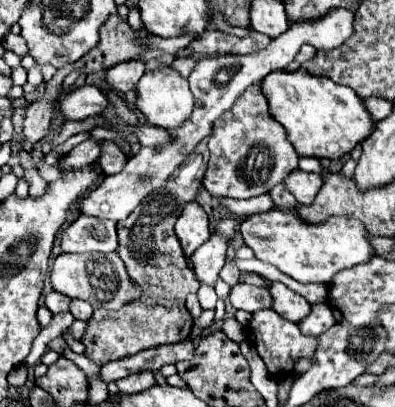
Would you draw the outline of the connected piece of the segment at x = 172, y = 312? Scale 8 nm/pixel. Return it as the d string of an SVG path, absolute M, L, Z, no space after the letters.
M206 137L194 147L190 155L186 155L182 165L158 191L152 191L130 213L128 219L118 221L118 255L124 261L130 279L142 289L142 295L140 299L122 305L118 311L94 311L94 315L88 319L88 333L82 339L86 345L86 357L104 365L114 359L136 355L136 351L184 341L190 335L194 319L188 313L184 301L188 293L198 291L200 283L194 279L194 271L188 267L174 233L174 223L178 221L178 215L182 215L182 207L186 207L190 201L196 201L198 193L204 189L202 175L206 175L208 161L210 151Z

